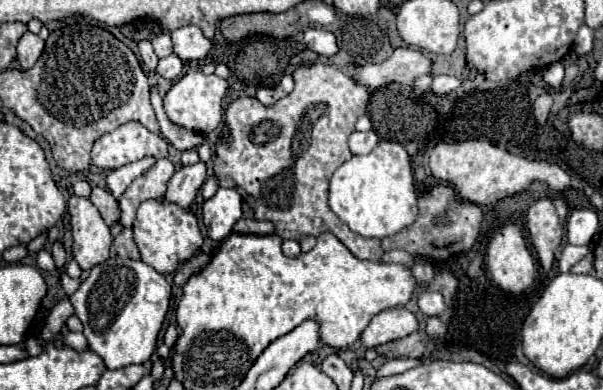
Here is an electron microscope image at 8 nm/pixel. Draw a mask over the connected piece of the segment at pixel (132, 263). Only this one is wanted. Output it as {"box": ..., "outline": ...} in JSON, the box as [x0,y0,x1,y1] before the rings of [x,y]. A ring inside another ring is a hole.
{"box":[69,258,171,370],"outline":[[[109,258],[107,262],[95,266],[87,280],[79,286],[75,294],[69,296],[77,318],[83,322],[83,334],[89,342],[89,348],[99,354],[109,370],[125,368],[129,364],[143,364],[151,358],[155,344],[157,344],[157,334],[163,326],[165,314],[169,310],[169,300],[171,300],[171,286],[165,280],[163,274],[153,270],[149,264],[141,260],[129,260],[129,258]]]}

